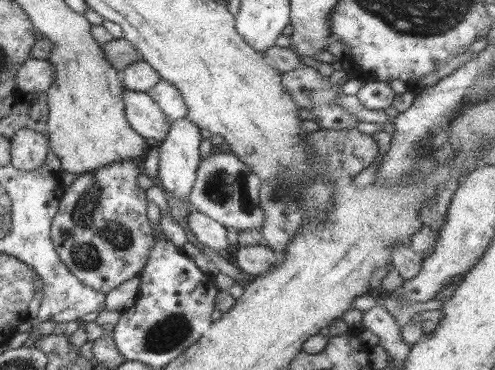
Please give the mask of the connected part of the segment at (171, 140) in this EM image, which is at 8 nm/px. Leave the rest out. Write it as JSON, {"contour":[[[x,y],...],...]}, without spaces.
{"contour":[[[186,117],[172,122],[169,133],[158,148],[158,176],[157,183],[163,189],[167,198],[175,197],[180,201],[188,199],[194,188],[197,170],[200,164],[199,144],[203,137],[199,134],[199,127],[191,123]]]}

